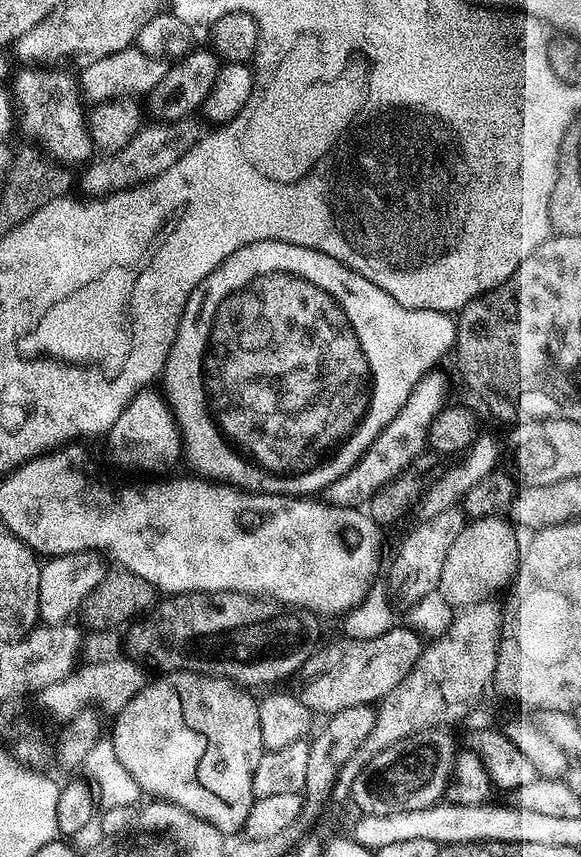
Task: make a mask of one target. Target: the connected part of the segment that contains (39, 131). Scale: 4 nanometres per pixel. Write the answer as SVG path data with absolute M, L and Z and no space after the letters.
M32 64L24 66L24 69L17 74L14 94L17 103L22 104L22 116L20 118L19 115L18 118L19 127L21 124L24 131L36 137L38 140L36 142L41 146L41 149L57 163L70 164L73 163L72 160L84 159L87 161L91 157L93 147L87 129L86 110L82 108L84 104L79 83L74 76L71 77L68 73L56 69L60 68Z

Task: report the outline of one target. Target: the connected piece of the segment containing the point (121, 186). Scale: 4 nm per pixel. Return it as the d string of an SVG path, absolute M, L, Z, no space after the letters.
M188 122L149 123L141 126L134 138L130 138L130 142L122 146L122 150L101 155L96 158L100 160L93 159L87 165L89 168L85 170L84 177L81 180L79 177L78 180L78 188L84 191L81 193L99 198L108 196L111 192L121 192L145 184L147 180L153 180L158 174L162 174L162 170L170 170L170 166L174 166L174 162L178 162L178 158L182 158L186 149L192 147L198 139L197 133L192 133Z

